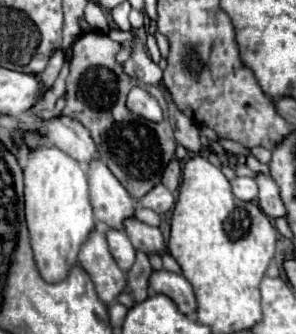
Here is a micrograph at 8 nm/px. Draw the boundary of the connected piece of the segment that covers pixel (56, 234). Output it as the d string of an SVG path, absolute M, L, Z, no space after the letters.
M38 147L30 153L24 169L24 203L38 271L46 283L58 283L76 265L82 243L94 231L94 213L88 199L84 167L56 147Z

